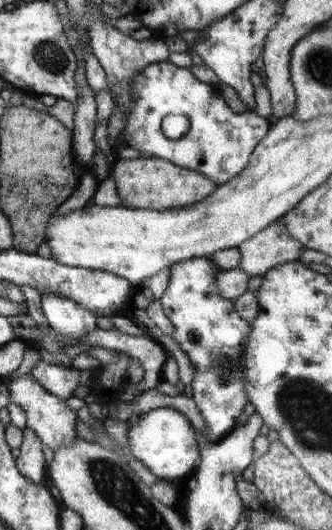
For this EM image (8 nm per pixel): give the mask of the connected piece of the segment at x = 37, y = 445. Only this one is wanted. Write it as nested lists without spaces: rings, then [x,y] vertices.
[[[28,427],[23,429],[22,444],[19,449],[20,453],[16,458],[16,464],[21,475],[24,475],[35,485],[44,485],[48,461],[43,455],[42,443],[32,429]]]

